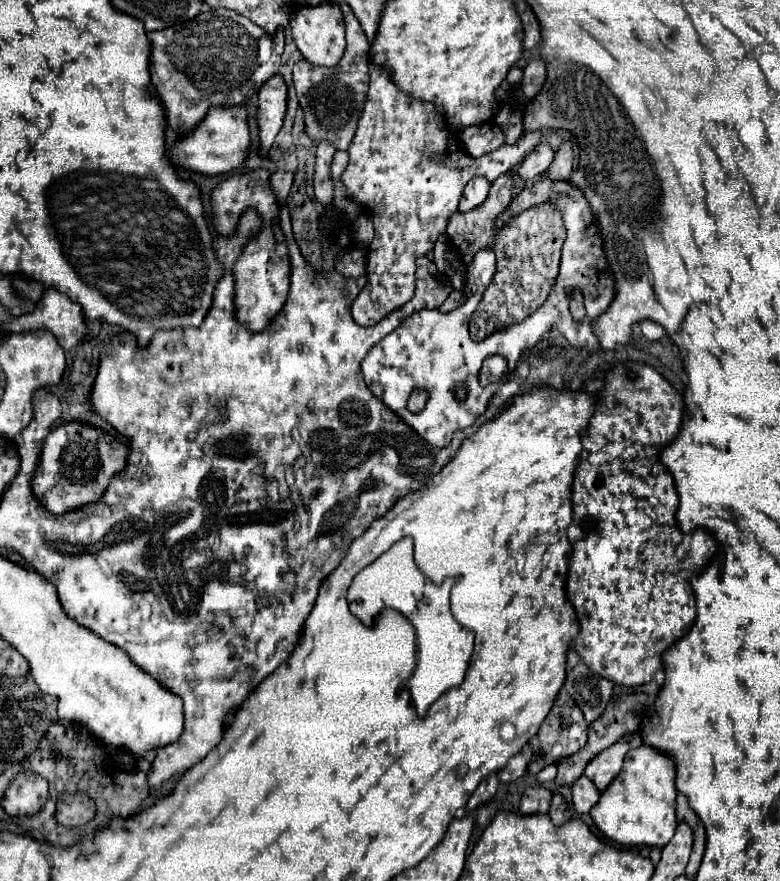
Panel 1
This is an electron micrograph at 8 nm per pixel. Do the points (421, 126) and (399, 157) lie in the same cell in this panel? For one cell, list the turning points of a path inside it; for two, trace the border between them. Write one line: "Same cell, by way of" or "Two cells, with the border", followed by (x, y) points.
Same cell, by way of (413, 139), (397, 151)

